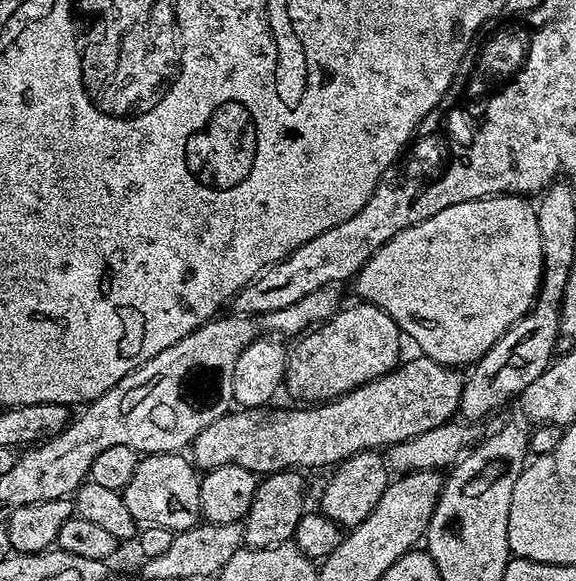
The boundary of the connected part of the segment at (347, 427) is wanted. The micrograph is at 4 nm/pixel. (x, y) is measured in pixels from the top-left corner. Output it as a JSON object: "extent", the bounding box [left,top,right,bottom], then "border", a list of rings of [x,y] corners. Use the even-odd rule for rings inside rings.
{"extent":[191,357,465,476],"border":[[[416,357],[336,400],[312,408],[271,414],[234,409],[195,436],[191,461],[201,472],[227,464],[242,466],[258,476],[280,470],[309,472],[312,466],[333,468],[364,450],[380,451],[438,428],[460,411],[465,374],[430,358]]]}

